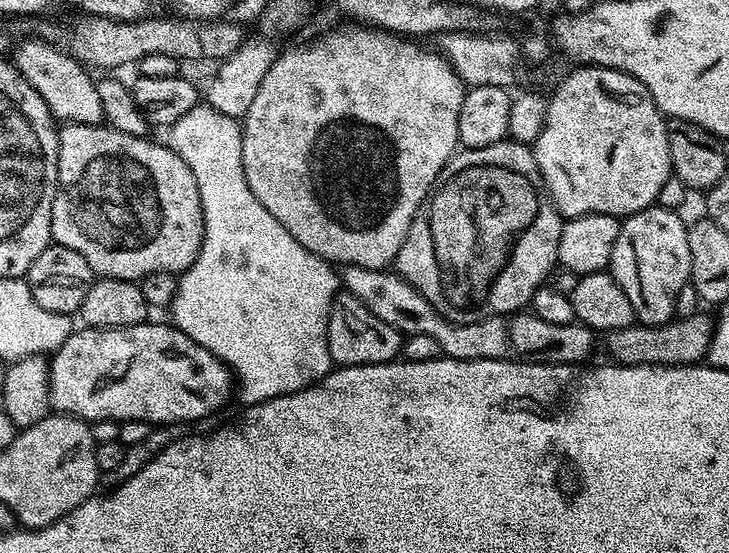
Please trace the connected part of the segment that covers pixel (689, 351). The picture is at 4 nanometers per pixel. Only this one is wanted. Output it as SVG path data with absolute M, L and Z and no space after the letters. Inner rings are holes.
M697 310L692 316L682 316L669 323L659 324L656 328L637 322L622 330L614 330L603 337L602 348L605 348L612 355L609 357L618 364L698 364L708 355L713 327L713 317L703 316L703 311Z

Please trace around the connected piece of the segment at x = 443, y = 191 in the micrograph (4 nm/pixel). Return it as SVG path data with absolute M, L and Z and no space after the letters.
M505 138L490 146L464 148L457 151L456 155L449 160L448 165L441 170L436 184L425 198L424 204L418 210L418 214L406 234L406 242L402 242L402 250L398 250L394 268L407 284L414 286L414 290L418 290L418 294L422 294L422 298L426 298L426 302L430 302L430 306L434 306L434 310L440 317L450 321L451 324L469 324L491 316L507 317L509 314L519 313L531 301L534 293L547 281L552 269L557 267L556 255L558 254L558 238L561 227L562 217L546 190L544 179L538 170L538 162L529 145L519 144L516 140Z

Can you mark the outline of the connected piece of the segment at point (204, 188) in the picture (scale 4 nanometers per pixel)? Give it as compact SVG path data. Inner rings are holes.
M201 102L194 106L194 110L190 110L190 114L182 114L182 118L178 118L178 122L170 125L167 132L168 147L175 150L178 158L182 158L182 162L186 162L186 166L190 166L190 170L194 174L194 182L198 182L198 194L202 198L202 210L204 211L204 241L200 247L198 258L179 277L176 296L172 300L170 309L171 323L175 327L181 328L194 342L198 342L198 346L210 350L210 354L214 354L223 364L232 369L235 383L238 385L238 396L240 392L241 405L261 404L270 398L294 394L298 390L316 384L334 368L328 345L328 315L337 292L342 288L342 280L337 269L327 260L306 250L306 246L299 244L290 234L290 230L286 230L286 226L282 226L282 222L278 222L278 218L274 218L270 214L270 210L266 210L266 206L262 206L262 202L258 202L258 198L254 198L254 194L246 182L246 174L242 166L242 124L237 117L218 114L218 110L214 110L211 104Z

